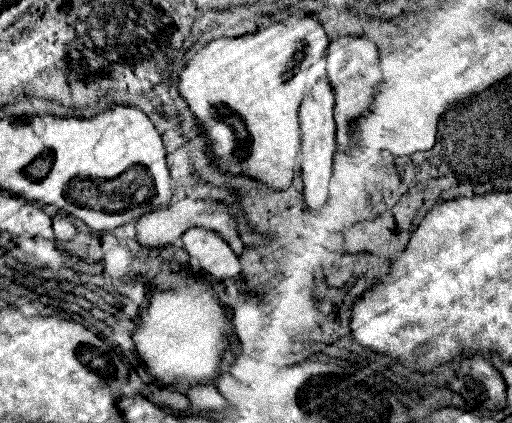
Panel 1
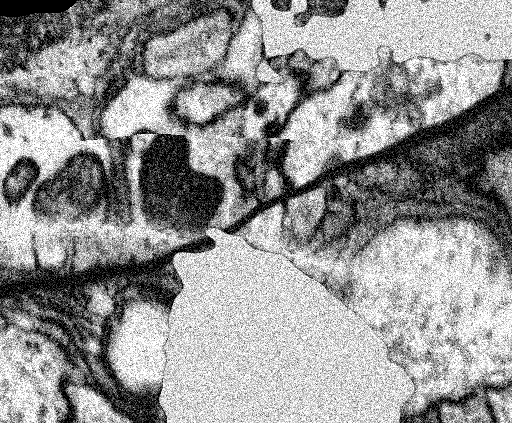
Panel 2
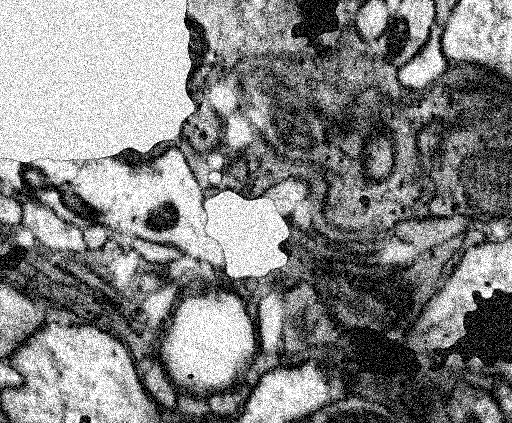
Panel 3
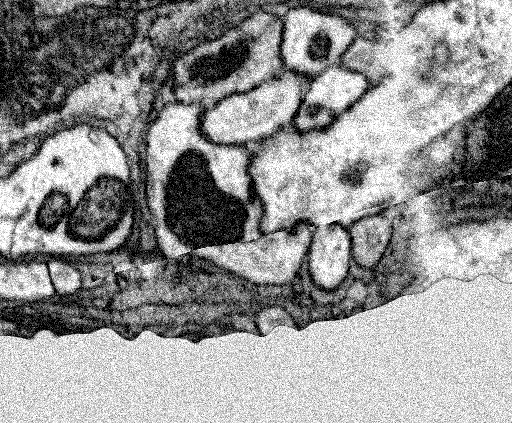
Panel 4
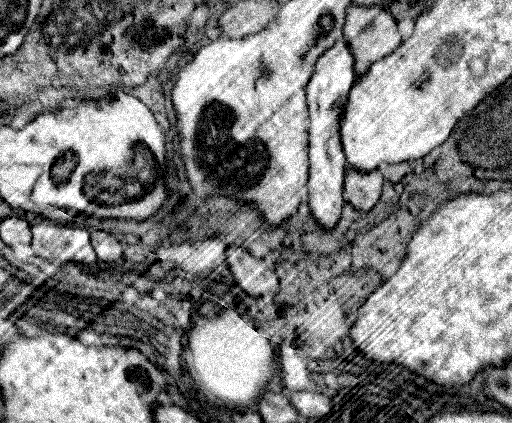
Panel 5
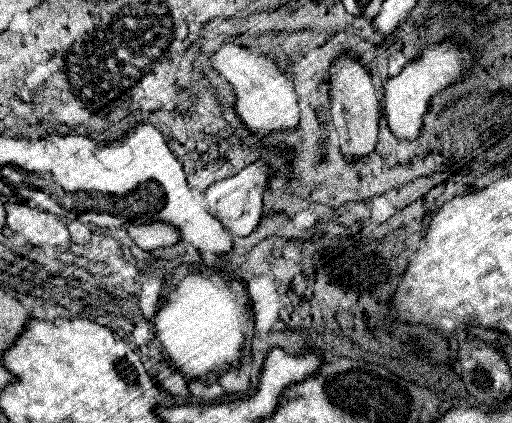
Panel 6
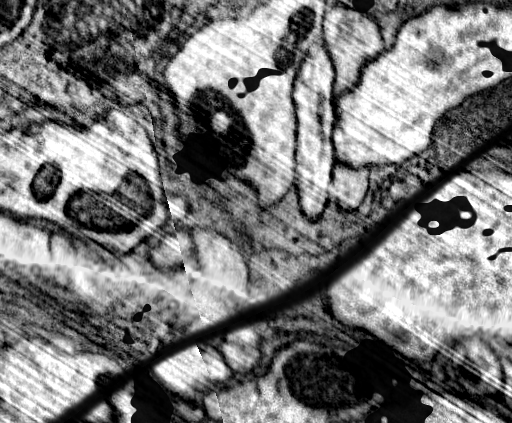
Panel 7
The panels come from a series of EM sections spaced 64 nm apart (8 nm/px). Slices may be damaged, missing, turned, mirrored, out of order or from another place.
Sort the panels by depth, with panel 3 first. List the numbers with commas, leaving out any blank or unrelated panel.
3, 6, 1, 7, 5, 2, 4

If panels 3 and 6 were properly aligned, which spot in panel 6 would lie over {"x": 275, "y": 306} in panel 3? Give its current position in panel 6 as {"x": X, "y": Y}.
{"x": 271, "y": 275}

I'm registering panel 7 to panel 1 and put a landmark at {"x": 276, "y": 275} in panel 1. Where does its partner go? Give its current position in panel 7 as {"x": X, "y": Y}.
{"x": 278, "y": 269}

